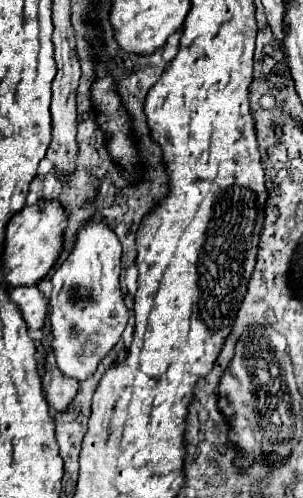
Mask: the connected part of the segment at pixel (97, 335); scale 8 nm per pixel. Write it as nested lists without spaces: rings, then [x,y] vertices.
[[[85,220],[67,260],[51,276],[51,326],[57,366],[65,376],[83,380],[117,344],[127,326],[127,308],[119,288],[121,244],[105,220]]]

